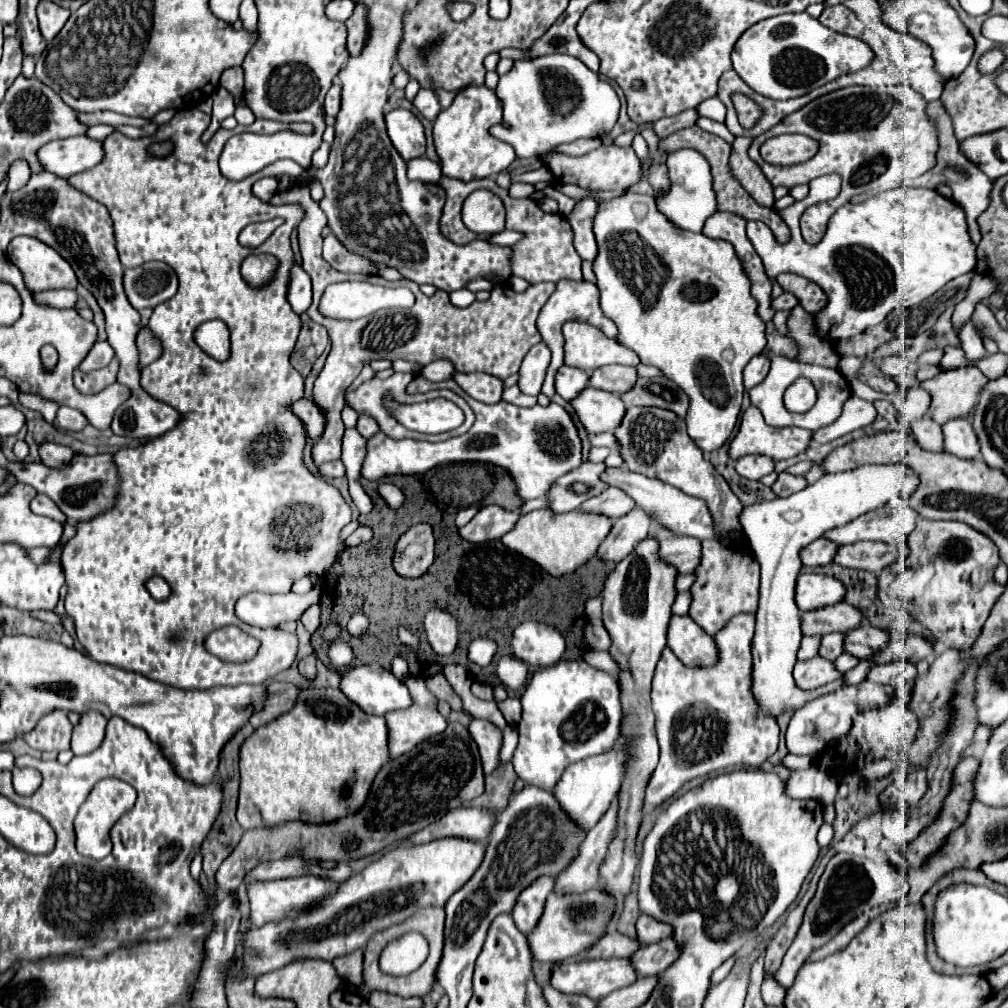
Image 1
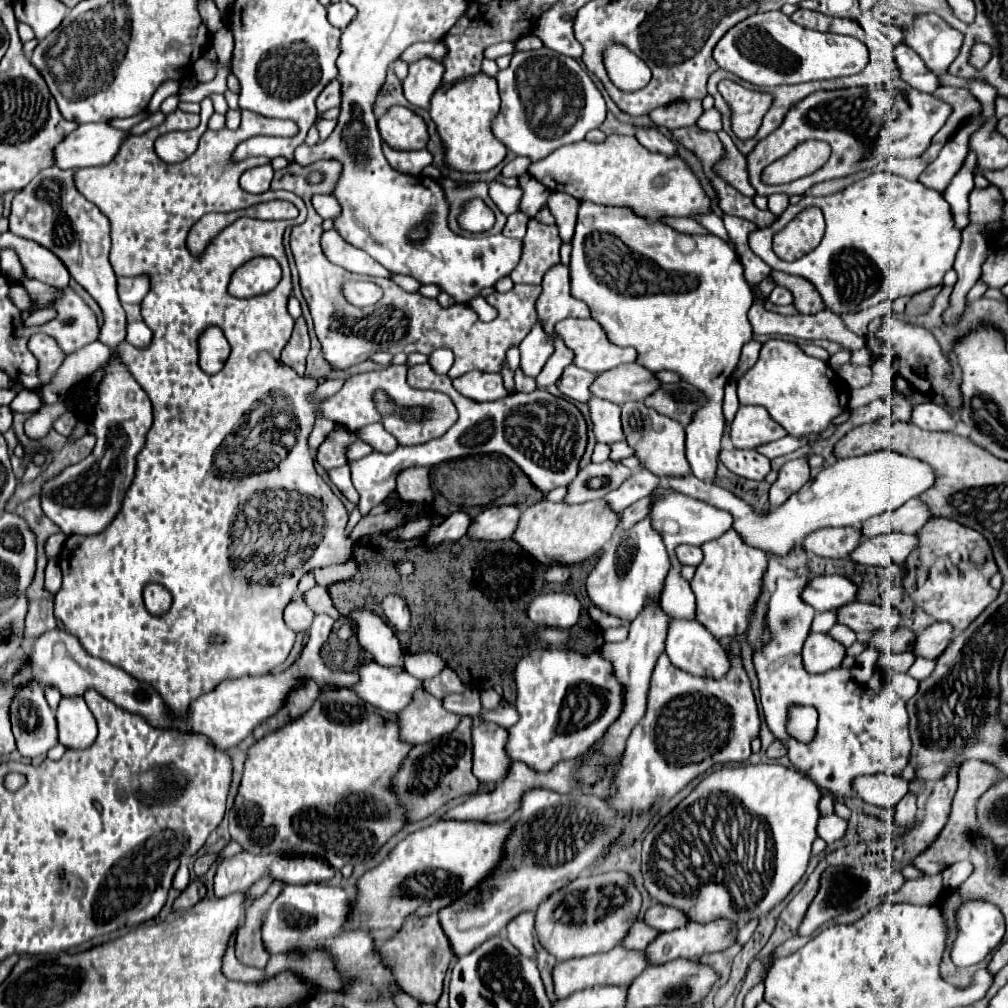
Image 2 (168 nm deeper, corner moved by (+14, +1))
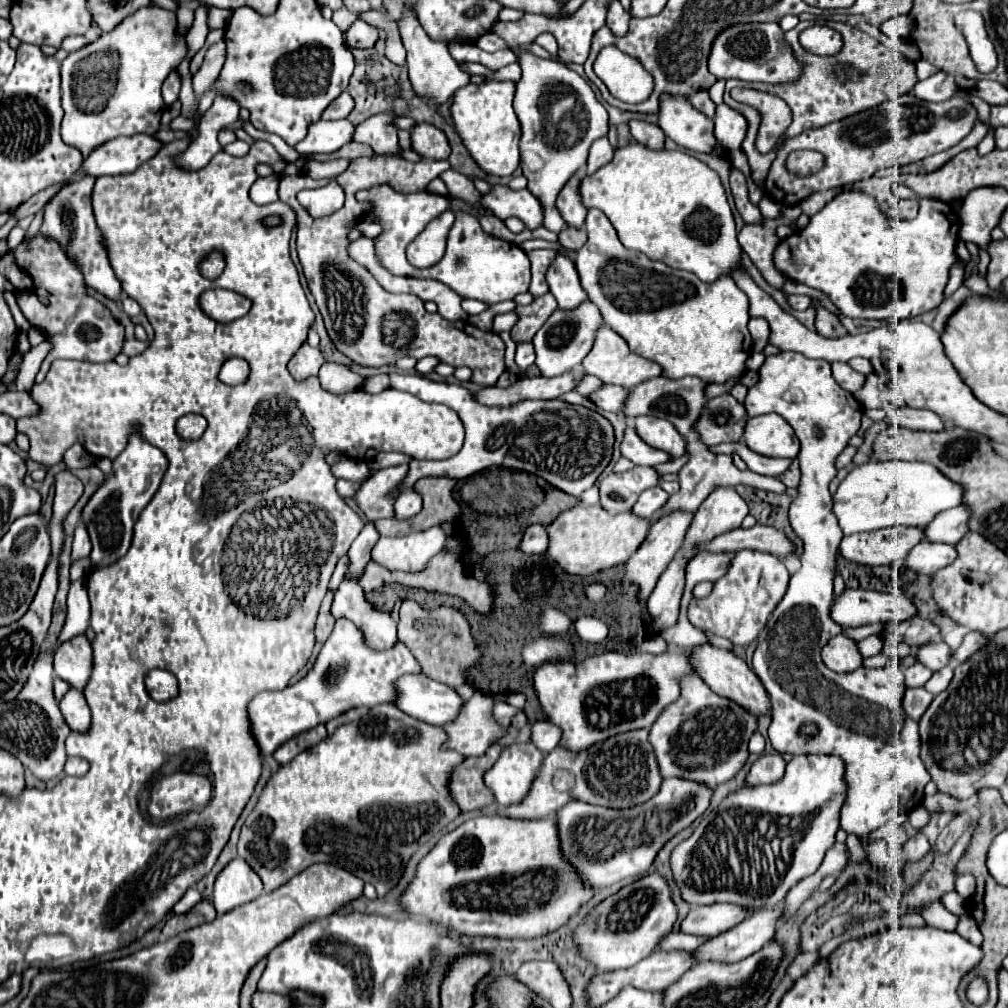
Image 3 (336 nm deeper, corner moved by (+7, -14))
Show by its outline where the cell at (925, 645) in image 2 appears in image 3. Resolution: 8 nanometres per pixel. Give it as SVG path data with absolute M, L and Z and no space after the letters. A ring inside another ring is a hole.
M979 631L967 633L965 639L963 639L963 643L961 643L961 647L955 649L955 653L953 653L953 663L965 663L965 659L969 659L981 647L985 647L985 641L989 641L989 637L981 635Z

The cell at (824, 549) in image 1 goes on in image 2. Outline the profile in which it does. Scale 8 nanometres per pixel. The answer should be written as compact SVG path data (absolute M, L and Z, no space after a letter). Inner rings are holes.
M822 528L804 538L802 548L822 558L846 558L860 542L860 528Z

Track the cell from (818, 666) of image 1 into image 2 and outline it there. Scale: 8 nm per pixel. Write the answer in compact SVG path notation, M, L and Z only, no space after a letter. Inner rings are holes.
M810 634L802 648L802 664L810 674L826 672L840 666L844 650L846 648L832 640L828 634Z

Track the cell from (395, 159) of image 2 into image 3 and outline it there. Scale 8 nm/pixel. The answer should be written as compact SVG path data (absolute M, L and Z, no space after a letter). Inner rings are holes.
M377 114L365 119L355 127L355 141L367 143L375 149L375 153L389 155L397 153L397 127L393 125L394 114Z

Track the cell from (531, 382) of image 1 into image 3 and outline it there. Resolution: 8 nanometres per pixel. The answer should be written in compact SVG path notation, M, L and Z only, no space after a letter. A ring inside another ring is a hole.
M585 299L585 303L581 303L581 307L575 307L573 311L557 309L533 337L533 345L537 351L535 363L541 369L543 377L555 377L565 371L577 369L585 355L591 351L595 333L601 325L603 325L601 311L597 311L595 303L591 303L589 299Z

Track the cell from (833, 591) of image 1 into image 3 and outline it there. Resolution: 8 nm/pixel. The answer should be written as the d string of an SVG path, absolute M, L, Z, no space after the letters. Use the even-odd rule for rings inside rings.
M845 589L845 593L833 601L831 617L837 619L843 627L861 627L871 623L901 623L917 615L917 607L903 593L879 593L879 591L863 591L863 589Z

